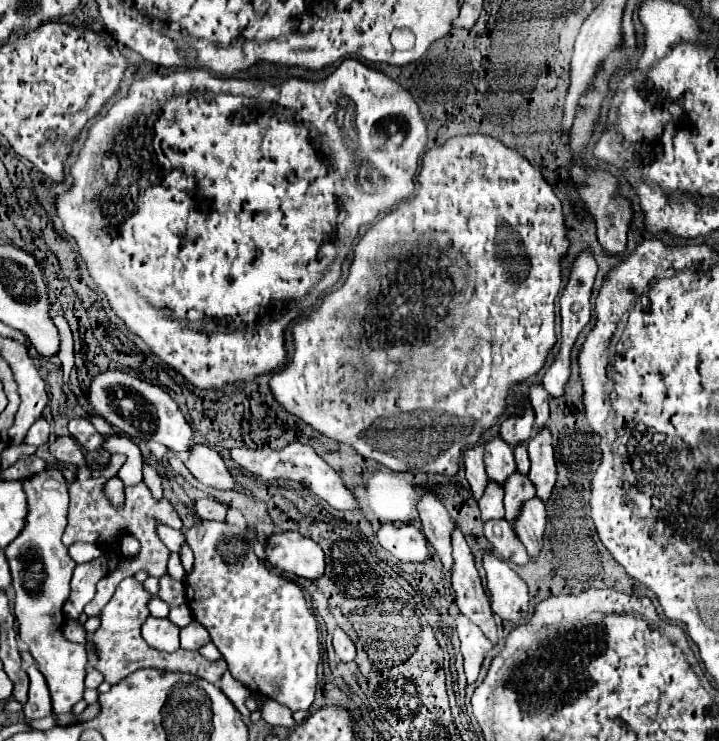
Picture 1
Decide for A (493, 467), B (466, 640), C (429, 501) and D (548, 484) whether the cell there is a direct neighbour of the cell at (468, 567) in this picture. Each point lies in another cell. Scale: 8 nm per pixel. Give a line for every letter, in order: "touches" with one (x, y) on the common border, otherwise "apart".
A: apart
B: touches (477, 627)
C: touches (452, 550)
D: apart

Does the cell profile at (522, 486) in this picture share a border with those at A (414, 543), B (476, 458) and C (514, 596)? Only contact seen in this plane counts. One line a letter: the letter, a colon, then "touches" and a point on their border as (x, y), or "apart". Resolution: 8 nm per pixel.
A: apart
B: apart
C: apart

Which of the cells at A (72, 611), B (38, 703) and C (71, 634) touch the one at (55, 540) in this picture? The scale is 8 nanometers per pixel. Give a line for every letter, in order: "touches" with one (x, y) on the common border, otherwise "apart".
A: touches (69, 593)
B: touches (47, 686)
C: touches (66, 639)

